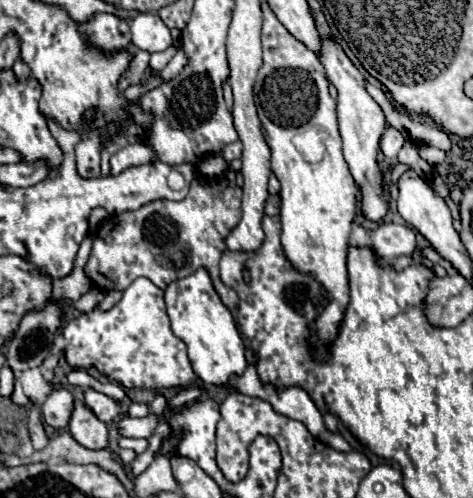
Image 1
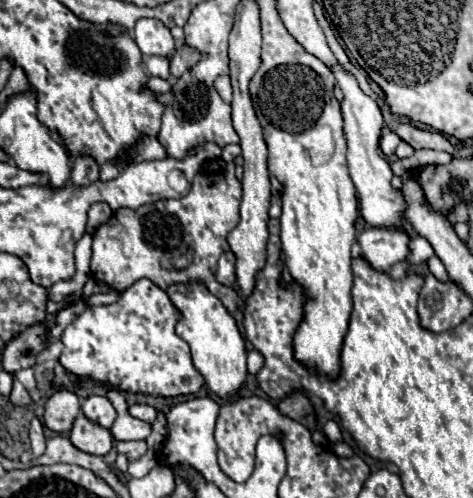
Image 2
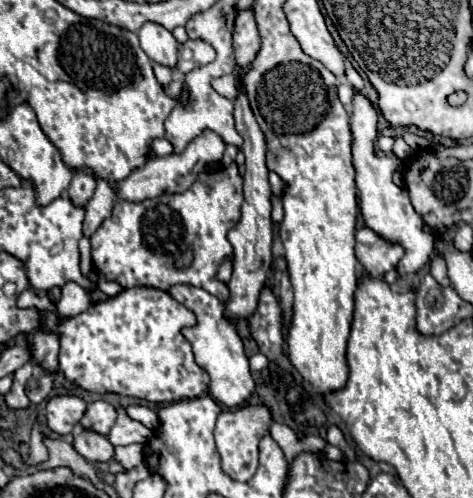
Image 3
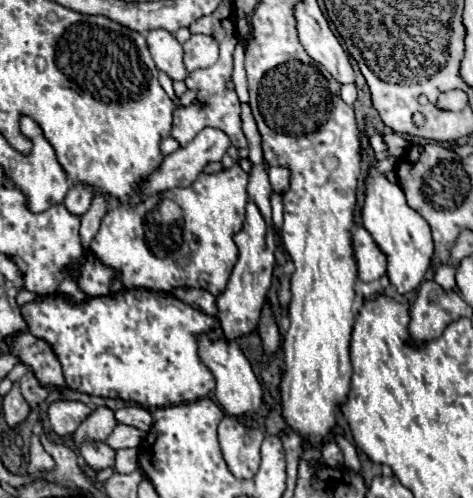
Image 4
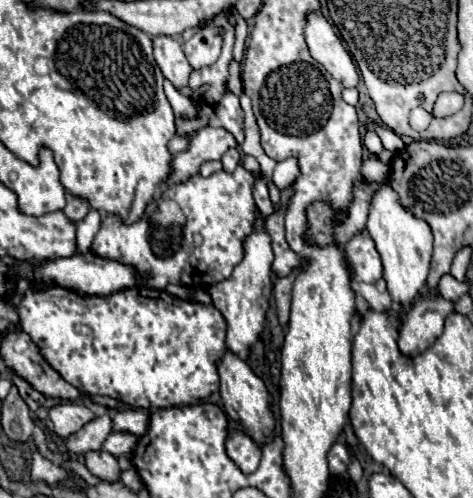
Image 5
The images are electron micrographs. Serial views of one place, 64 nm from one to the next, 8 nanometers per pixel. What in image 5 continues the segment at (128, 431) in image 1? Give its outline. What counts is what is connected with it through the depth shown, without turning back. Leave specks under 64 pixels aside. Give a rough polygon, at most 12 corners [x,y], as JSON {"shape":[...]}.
{"shape":[[112,432],[102,450],[114,456],[130,454],[138,442],[136,434]]}

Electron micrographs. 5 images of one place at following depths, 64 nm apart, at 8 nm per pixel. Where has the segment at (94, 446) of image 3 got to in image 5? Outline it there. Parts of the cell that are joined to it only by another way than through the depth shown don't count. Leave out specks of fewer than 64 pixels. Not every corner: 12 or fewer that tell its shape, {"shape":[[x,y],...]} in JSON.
{"shape":[[104,450],[84,454],[86,468],[106,480],[120,478],[118,460]]}

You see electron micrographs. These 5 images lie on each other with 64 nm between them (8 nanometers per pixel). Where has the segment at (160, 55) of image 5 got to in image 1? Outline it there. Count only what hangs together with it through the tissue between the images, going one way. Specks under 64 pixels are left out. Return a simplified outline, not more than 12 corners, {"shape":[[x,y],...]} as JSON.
{"shape":[[142,12],[130,22],[132,44],[160,52],[172,44],[158,14]]}

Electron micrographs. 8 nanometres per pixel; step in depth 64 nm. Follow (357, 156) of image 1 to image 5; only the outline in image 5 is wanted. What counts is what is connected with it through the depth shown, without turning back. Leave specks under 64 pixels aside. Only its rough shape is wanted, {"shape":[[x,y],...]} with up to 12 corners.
{"shape":[[382,182],[366,230],[392,300],[418,296],[432,256],[430,226]]}

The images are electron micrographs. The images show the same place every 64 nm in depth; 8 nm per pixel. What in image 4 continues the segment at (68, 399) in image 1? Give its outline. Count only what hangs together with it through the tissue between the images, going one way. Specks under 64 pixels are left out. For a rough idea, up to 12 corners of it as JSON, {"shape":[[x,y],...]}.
{"shape":[[56,400],[48,420],[58,436],[70,436],[92,412],[84,402]]}

